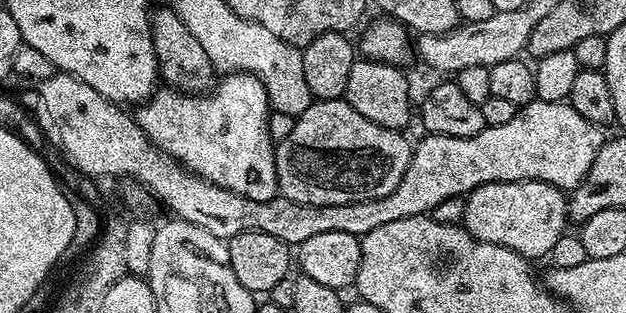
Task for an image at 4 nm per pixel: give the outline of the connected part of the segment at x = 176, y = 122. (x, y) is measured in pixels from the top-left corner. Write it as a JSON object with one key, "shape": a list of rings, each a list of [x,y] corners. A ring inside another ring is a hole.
{"shape":[[[225,74],[206,94],[181,94],[177,90],[161,88],[148,102],[136,111],[139,128],[154,145],[167,152],[185,169],[197,174],[219,188],[241,194],[251,200],[271,200],[278,197],[277,173],[275,172],[275,143],[269,139],[267,120],[271,113],[269,97],[256,78],[239,74]]]}

